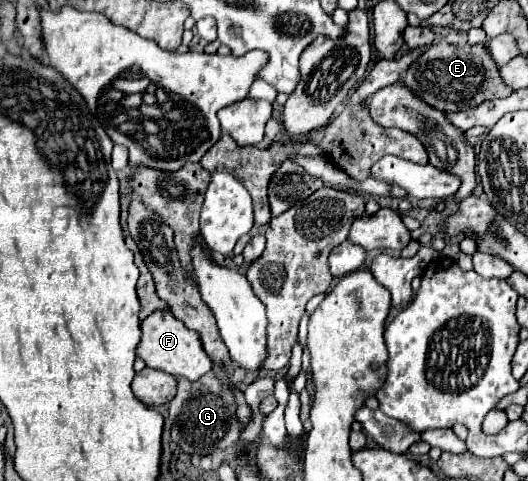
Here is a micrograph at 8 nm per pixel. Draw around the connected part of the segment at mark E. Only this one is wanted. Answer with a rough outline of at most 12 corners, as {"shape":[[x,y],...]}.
{"shape":[[431,45],[401,77],[441,111],[511,89],[483,45]]}

